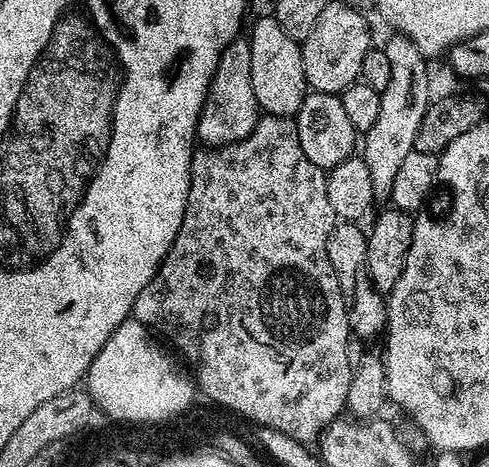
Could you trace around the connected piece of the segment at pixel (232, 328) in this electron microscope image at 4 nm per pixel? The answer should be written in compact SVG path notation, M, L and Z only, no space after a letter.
M263 116L252 135L242 141L223 145L221 149L199 148L190 164L190 190L180 231L168 255L162 260L162 266L156 271L156 275L152 275L148 287L144 287L140 295L136 295L132 314L133 320L155 334L163 333L186 356L187 363L194 368L192 377L197 388L209 390L209 394L218 398L219 404L226 402L227 405L234 405L234 408L249 413L251 417L257 417L260 427L275 429L303 443L317 442L322 432L337 417L343 416L352 372L352 334L346 314L346 301L342 298L340 283L328 259L328 239L335 227L336 216L328 201L328 187L325 183L327 174L327 170L316 167L316 163L312 163L312 159L304 155L304 147L300 147L298 138L298 126L285 117Z

